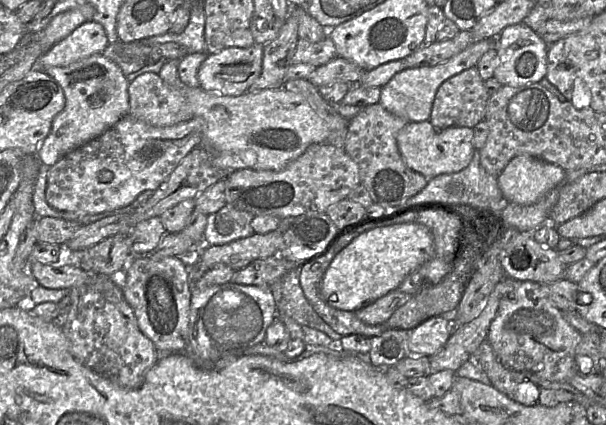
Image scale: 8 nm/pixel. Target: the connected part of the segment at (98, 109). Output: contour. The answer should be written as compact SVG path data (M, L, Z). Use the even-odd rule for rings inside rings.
M94 54L64 67L41 69L63 89L65 106L55 116L48 136L36 156L43 165L52 167L60 158L102 135L129 112L129 81L119 66L103 54Z

